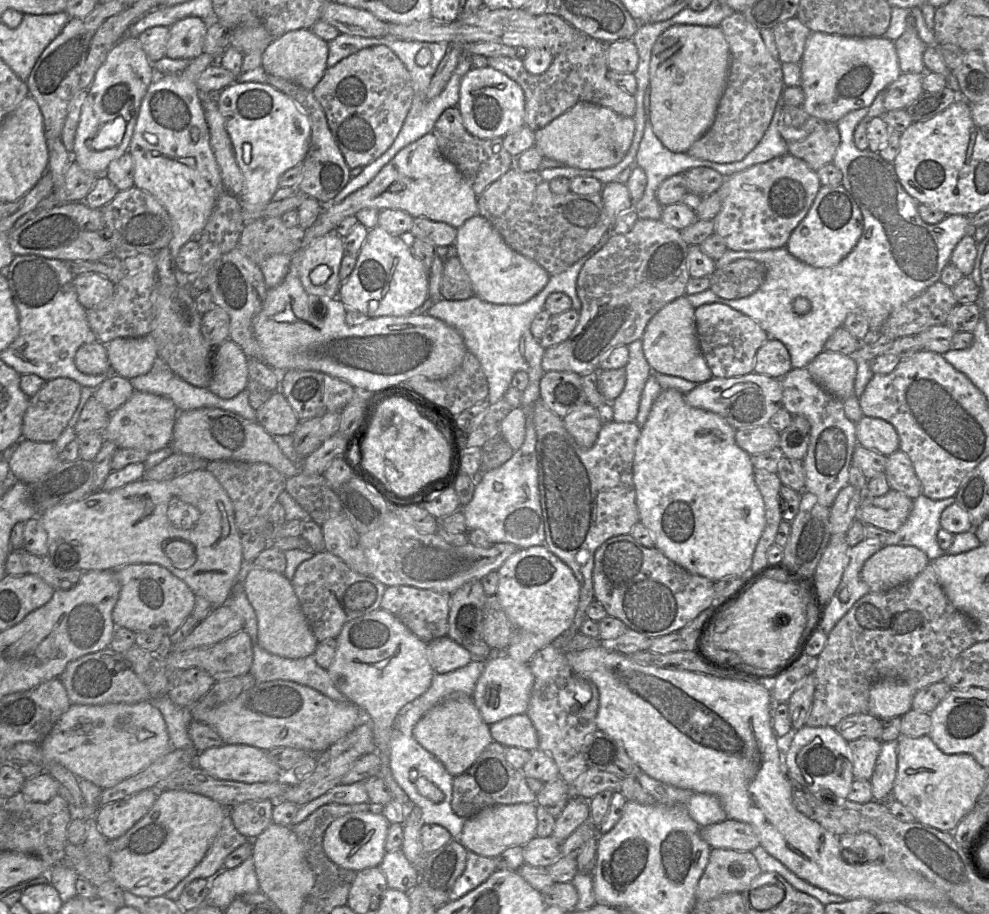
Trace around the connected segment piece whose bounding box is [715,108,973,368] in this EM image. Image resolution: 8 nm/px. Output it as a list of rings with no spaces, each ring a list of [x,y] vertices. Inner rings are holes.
[[[868,108],[851,111],[836,124],[840,134],[840,144],[832,164],[842,173],[841,185],[852,195],[863,216],[863,231],[852,251],[838,264],[831,267],[814,267],[806,264],[793,255],[786,247],[759,251],[727,250],[715,261],[716,267],[739,260],[750,259],[762,262],[768,269],[768,276],[763,285],[753,294],[740,299],[725,299],[725,305],[740,311],[754,319],[769,338],[780,340],[788,349],[793,368],[805,368],[819,353],[824,350],[827,339],[841,326],[848,314],[854,310],[863,310],[869,321],[870,338],[882,336],[879,329],[885,319],[896,309],[918,295],[926,288],[940,280],[943,268],[950,262],[950,256],[957,243],[967,234],[972,234],[971,216],[947,215],[936,224],[922,220],[918,212],[919,203],[902,187],[894,170],[893,163],[885,161],[878,152],[869,149],[859,150],[854,143],[856,126],[867,117]],[[797,297],[804,297],[811,303],[811,310],[799,315],[793,310]]]

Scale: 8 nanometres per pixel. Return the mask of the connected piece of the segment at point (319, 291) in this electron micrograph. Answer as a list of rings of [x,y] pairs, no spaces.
[[[328,233],[301,252],[299,278],[309,295],[338,298],[339,270],[345,256],[344,241],[336,233]]]

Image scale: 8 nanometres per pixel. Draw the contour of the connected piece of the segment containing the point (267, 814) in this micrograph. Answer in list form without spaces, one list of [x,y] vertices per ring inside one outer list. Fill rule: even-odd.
[[[272,800],[241,803],[229,809],[229,816],[237,831],[253,840],[272,823],[274,803]]]

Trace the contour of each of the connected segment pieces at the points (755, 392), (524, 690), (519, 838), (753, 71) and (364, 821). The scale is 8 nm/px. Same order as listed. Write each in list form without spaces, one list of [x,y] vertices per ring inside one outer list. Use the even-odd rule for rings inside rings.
[[[755,372],[729,378],[713,377],[710,380],[698,384],[693,390],[684,394],[685,401],[688,405],[720,415],[736,430],[768,424],[771,417],[783,407],[782,396],[780,379]]]
[[[501,653],[488,658],[472,694],[483,721],[491,725],[510,716],[526,714],[533,682],[533,674],[527,664],[520,664]]]
[[[536,803],[503,804],[487,807],[466,819],[458,840],[468,850],[486,857],[497,857],[506,849],[525,846],[537,836]]]
[[[734,12],[719,25],[730,51],[730,66],[723,95],[711,128],[698,139],[687,154],[716,163],[732,163],[742,160],[760,142],[766,132],[776,105],[781,99],[783,82],[781,62],[768,52],[760,29],[741,12]]]
[[[377,809],[356,812],[334,820],[323,834],[323,850],[336,865],[360,872],[367,868],[379,867],[385,853],[385,843],[390,823]]]

